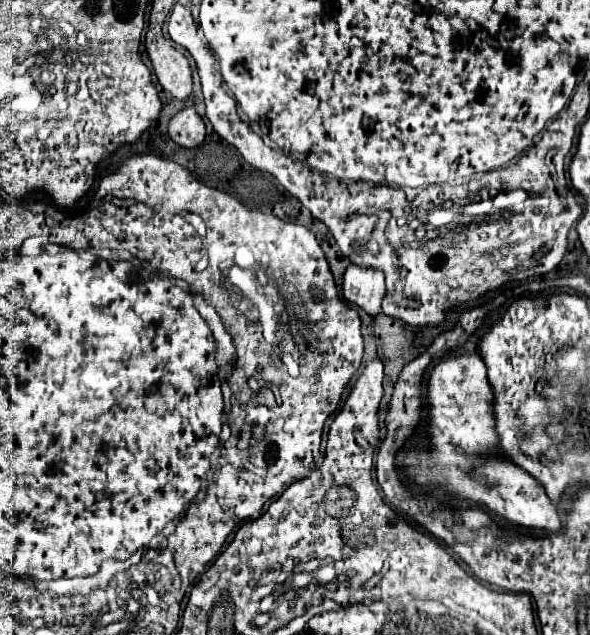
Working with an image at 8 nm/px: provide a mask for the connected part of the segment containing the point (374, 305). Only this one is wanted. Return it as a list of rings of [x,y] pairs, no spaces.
[[[350,264],[344,274],[344,298],[360,306],[366,314],[376,316],[382,312],[382,298],[386,292],[384,274],[380,270]]]

